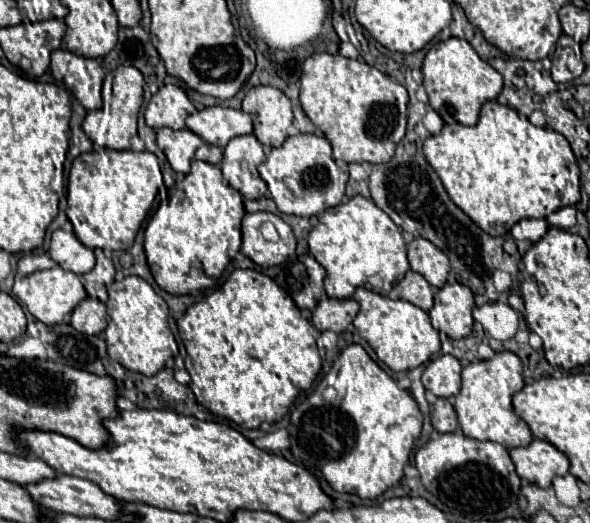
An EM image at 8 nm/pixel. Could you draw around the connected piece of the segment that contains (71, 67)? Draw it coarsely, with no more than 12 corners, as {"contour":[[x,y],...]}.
{"contour":[[59,48],[51,56],[85,110],[101,108],[105,72],[95,58]]}

